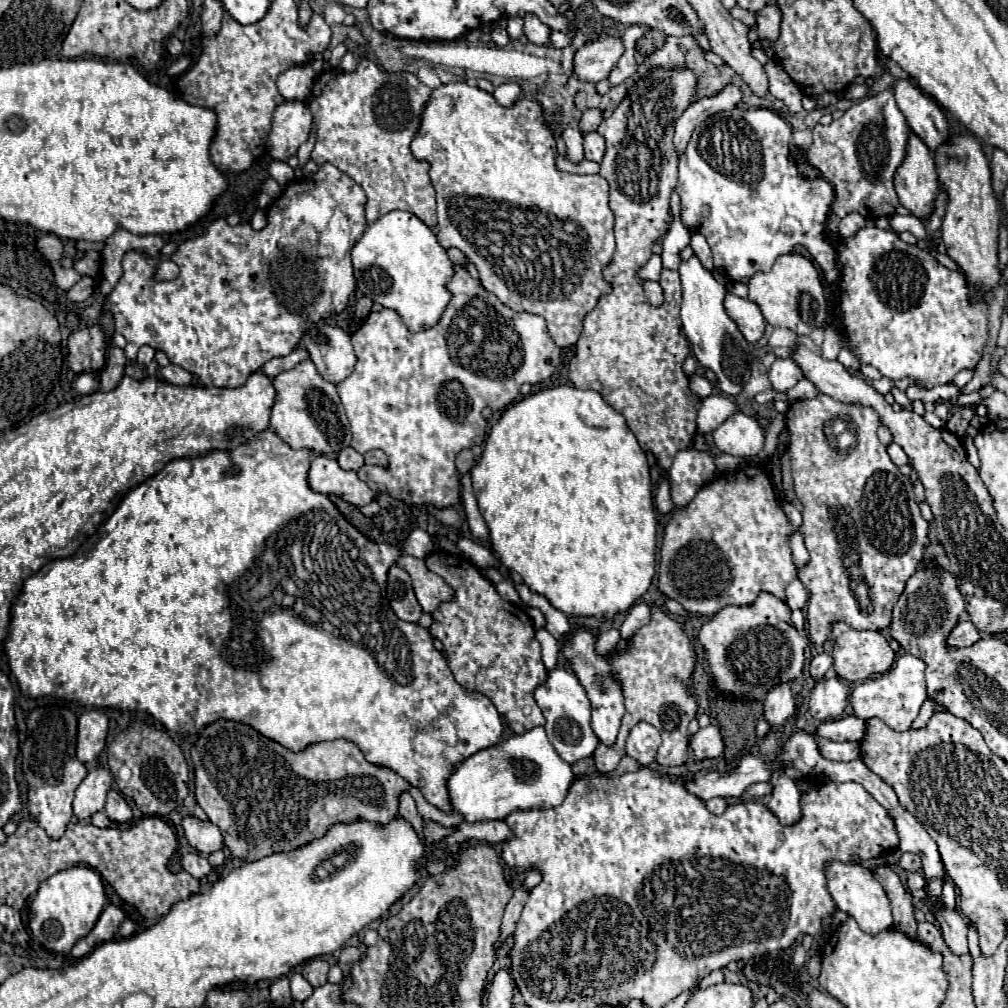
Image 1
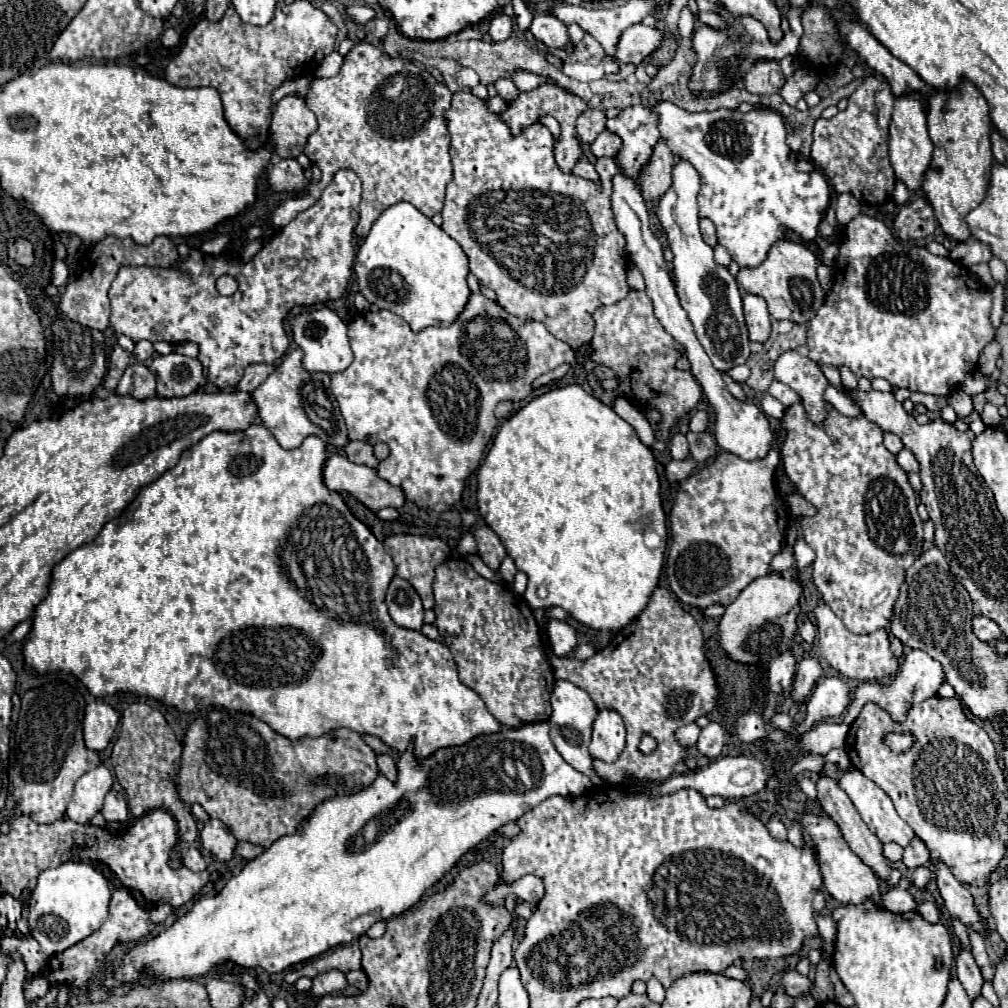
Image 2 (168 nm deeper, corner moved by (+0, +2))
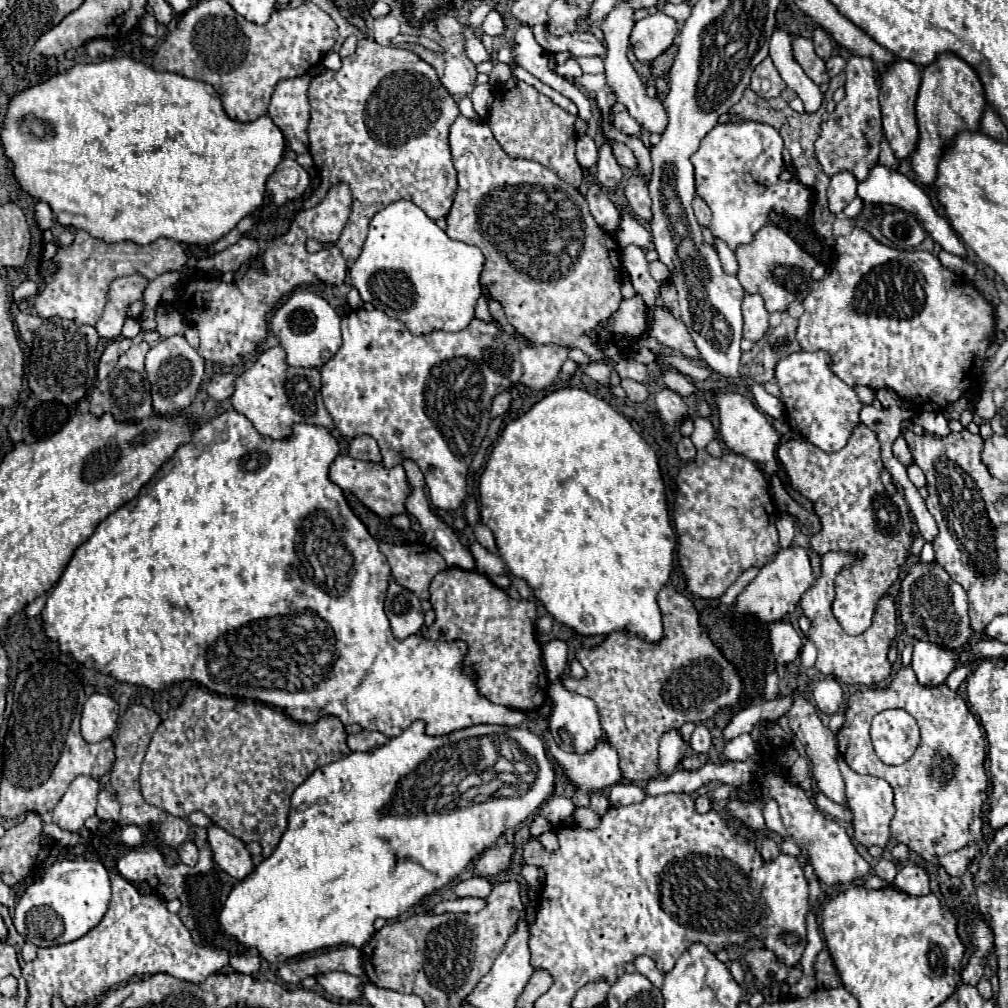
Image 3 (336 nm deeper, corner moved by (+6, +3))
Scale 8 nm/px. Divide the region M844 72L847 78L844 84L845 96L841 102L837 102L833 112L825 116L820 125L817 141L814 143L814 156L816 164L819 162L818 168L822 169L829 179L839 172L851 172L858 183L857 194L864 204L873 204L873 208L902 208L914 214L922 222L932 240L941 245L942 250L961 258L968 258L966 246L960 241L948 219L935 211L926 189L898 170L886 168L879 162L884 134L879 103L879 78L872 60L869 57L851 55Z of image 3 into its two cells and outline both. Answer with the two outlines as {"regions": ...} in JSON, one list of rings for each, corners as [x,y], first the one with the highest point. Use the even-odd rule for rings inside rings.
{"regions":[[[[851,55],[846,64],[845,96],[837,102],[833,112],[827,114],[820,125],[814,156],[818,168],[829,177],[839,172],[851,172],[857,183],[869,177],[869,171],[879,164],[884,134],[880,114],[880,85],[877,71],[869,57]]],[[[881,163],[874,165],[874,168],[871,168],[869,171],[867,180],[858,183],[857,194],[867,206],[873,204],[871,206],[873,208],[902,208],[902,210],[914,214],[914,216],[922,222],[926,233],[931,236],[932,240],[941,245],[942,250],[951,252],[951,254],[955,254],[956,256],[961,256],[961,258],[968,258],[966,246],[960,241],[953,227],[948,223],[948,219],[941,217],[940,214],[935,211],[926,189],[920,187],[915,180],[912,181],[905,177],[898,170],[886,168],[886,166],[881,165]]]]}

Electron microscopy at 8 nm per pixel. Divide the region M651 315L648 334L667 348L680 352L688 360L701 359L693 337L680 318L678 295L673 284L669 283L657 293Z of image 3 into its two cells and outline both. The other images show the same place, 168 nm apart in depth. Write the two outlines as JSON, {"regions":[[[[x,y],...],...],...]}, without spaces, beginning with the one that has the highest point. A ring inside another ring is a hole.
{"regions":[[[[673,284],[662,287],[659,291],[666,308],[672,312],[674,316],[680,317],[680,309],[678,305],[678,295]]],[[[659,292],[651,315],[652,319],[648,334],[659,340],[667,348],[680,352],[688,360],[701,359],[701,354],[698,352],[695,341],[687,331],[683,320],[674,316],[669,308],[666,308]]]]}

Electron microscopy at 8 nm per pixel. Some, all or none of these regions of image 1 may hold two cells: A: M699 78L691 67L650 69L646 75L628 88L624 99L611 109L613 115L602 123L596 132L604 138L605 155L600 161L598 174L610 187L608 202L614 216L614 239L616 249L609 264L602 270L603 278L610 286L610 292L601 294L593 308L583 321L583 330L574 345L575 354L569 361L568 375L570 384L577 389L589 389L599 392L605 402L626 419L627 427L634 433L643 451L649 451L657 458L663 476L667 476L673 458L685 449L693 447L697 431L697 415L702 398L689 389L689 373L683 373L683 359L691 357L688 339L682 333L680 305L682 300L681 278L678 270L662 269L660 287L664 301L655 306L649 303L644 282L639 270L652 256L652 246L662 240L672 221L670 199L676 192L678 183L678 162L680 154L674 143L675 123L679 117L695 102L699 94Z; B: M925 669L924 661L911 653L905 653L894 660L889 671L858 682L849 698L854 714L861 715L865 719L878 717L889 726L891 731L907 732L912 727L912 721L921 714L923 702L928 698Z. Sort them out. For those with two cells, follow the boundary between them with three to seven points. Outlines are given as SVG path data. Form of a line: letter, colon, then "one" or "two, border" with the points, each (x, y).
A: one
B: one

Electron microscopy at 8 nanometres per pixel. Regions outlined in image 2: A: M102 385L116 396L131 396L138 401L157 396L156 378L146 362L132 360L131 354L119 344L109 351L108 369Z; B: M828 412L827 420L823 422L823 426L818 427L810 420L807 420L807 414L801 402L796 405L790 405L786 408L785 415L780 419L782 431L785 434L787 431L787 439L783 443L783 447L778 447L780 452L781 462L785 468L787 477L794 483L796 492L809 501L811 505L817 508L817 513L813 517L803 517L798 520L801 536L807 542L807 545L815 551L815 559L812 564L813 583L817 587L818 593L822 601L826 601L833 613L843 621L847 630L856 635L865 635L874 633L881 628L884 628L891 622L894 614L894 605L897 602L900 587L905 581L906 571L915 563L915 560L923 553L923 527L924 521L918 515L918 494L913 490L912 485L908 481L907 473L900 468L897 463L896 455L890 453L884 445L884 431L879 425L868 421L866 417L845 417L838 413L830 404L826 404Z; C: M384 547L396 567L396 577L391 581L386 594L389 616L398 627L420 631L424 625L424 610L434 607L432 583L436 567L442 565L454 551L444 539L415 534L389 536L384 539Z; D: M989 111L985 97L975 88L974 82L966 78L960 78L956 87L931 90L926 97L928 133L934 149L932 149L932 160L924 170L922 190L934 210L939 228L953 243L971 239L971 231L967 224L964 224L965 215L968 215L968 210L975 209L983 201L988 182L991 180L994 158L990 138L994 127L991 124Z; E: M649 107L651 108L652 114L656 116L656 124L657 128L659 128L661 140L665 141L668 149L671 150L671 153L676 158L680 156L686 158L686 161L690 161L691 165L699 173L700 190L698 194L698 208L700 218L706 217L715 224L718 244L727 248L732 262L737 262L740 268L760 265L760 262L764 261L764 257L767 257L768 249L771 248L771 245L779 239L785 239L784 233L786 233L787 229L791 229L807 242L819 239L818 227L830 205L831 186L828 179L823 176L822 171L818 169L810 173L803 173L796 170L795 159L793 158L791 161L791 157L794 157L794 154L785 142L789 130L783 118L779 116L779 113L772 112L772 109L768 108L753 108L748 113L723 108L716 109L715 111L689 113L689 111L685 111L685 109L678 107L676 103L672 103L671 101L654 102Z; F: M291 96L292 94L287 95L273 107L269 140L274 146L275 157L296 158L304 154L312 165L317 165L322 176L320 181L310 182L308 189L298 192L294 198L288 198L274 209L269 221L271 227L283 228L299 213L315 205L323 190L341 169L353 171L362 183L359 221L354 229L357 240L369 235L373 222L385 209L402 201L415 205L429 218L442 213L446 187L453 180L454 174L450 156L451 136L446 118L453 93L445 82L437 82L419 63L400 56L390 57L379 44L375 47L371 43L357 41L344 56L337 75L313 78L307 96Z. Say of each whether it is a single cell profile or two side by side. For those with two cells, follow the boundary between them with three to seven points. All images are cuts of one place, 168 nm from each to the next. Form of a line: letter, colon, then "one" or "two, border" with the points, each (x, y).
A: two, border (131, 359), (119, 377), (118, 383), (113, 389), (114, 391)
B: one
C: two, border (396, 576), (403, 578), (412, 587), (420, 598), (424, 609)
D: one
E: one
F: two, border (303, 96), (305, 104), (314, 114), (317, 124), (304, 144), (303, 153)

